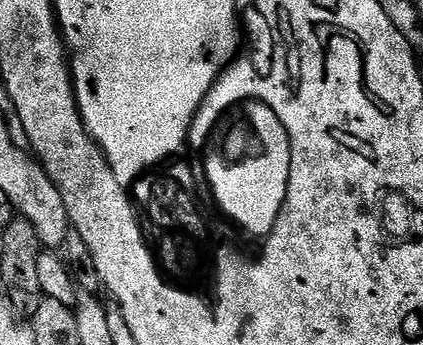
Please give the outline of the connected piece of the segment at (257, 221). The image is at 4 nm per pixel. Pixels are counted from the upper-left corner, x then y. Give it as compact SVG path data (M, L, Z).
M252 107L252 123L256 123L256 131L260 131L260 139L264 139L264 155L252 159L252 163L244 163L244 167L224 167L220 159L212 159L208 171L212 171L212 183L216 183L220 203L224 203L224 207L244 223L245 232L255 237L267 237L274 229L288 196L292 150L290 137L274 109Z

